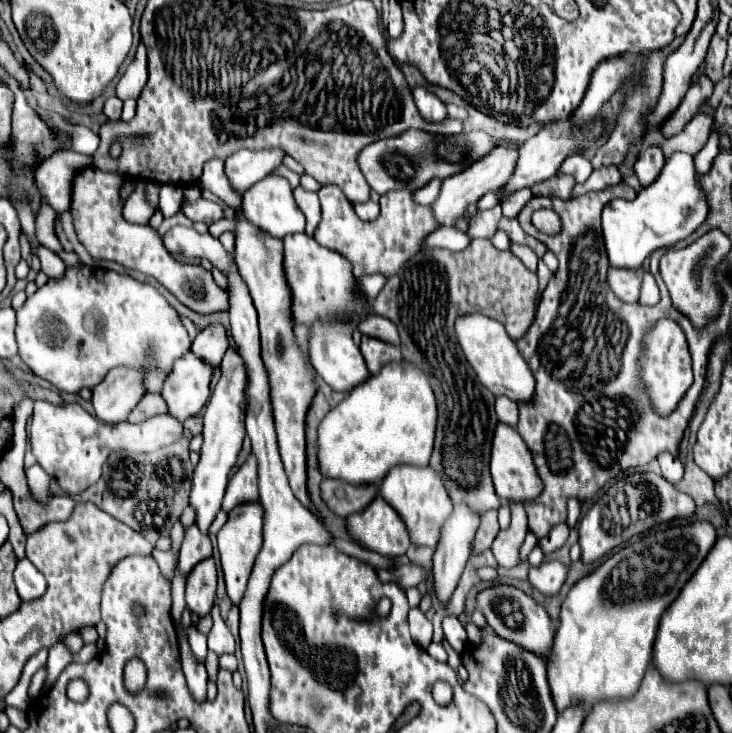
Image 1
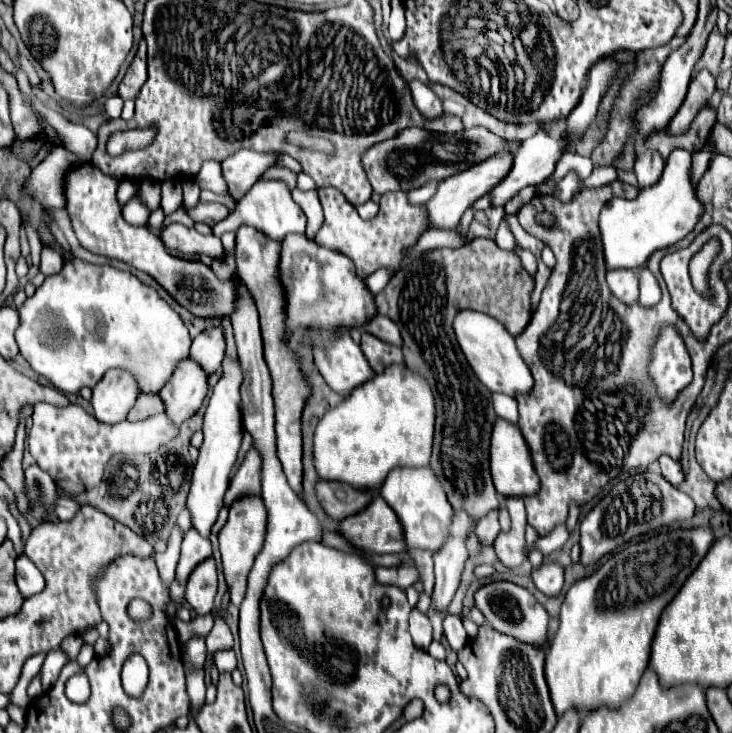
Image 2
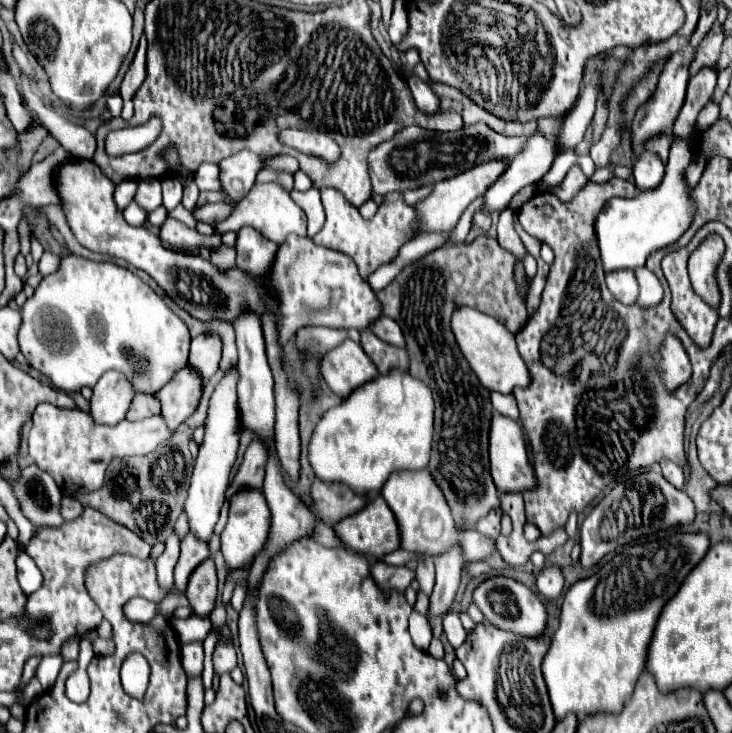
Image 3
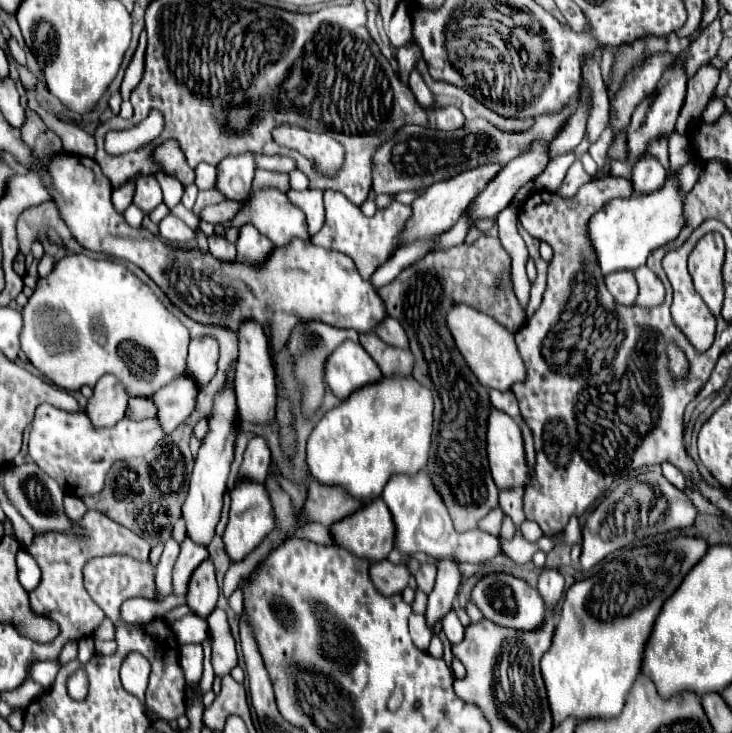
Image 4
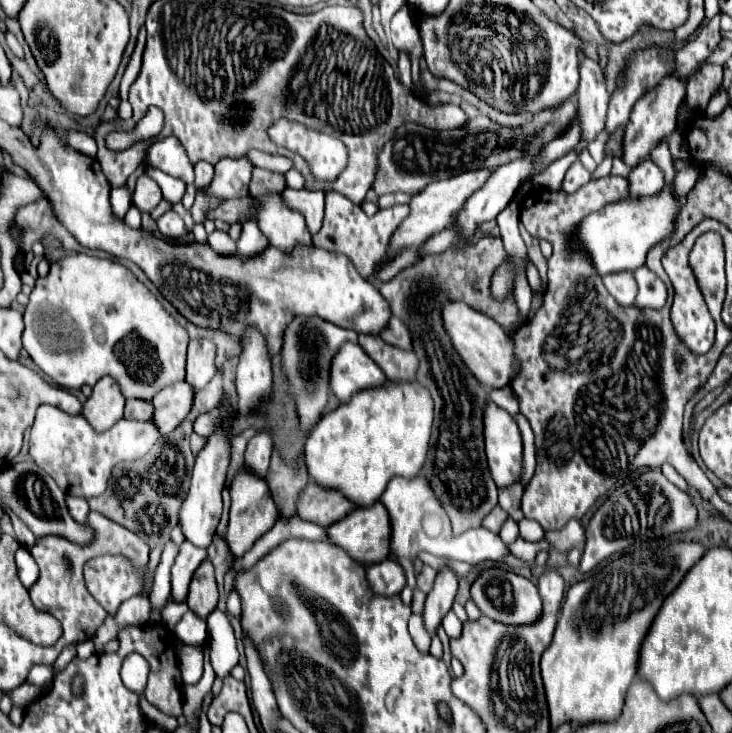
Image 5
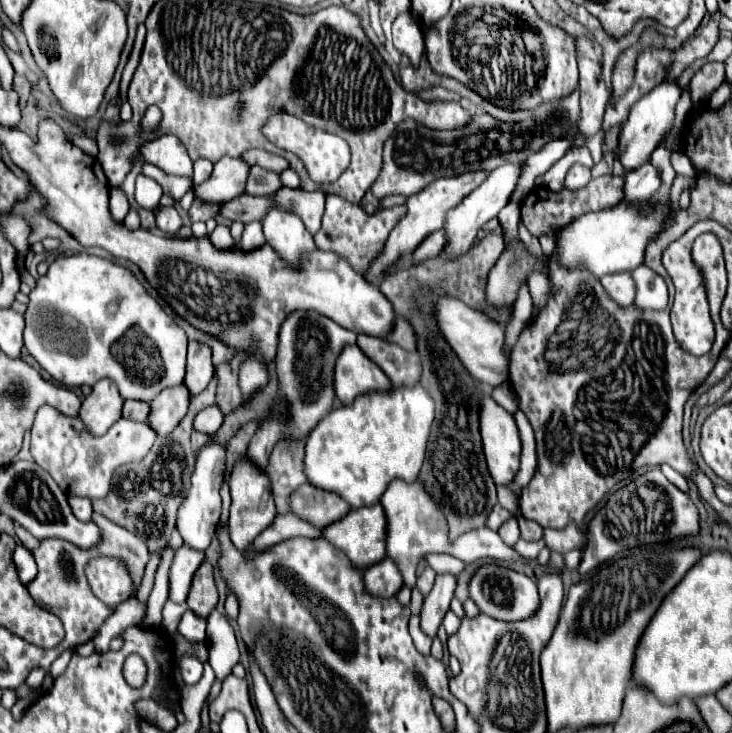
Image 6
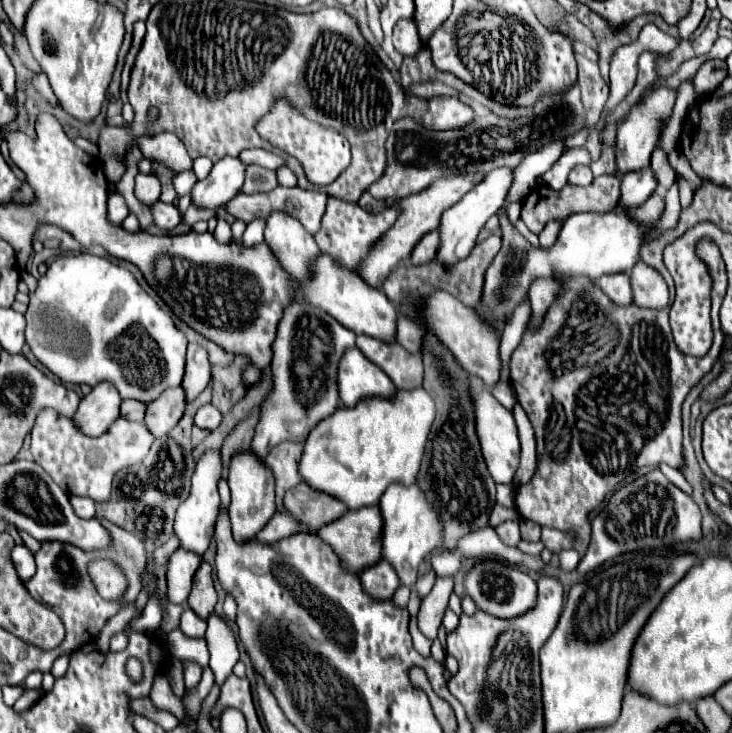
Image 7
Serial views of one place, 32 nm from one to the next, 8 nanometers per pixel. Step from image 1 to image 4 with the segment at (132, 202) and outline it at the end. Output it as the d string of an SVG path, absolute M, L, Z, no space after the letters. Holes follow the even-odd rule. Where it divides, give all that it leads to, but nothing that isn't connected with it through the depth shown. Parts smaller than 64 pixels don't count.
M130 204L130 206L128 206L128 210L124 212L124 218L126 218L126 222L128 222L130 226L140 228L142 218L144 218L144 212L142 212L140 208L136 208L136 204Z

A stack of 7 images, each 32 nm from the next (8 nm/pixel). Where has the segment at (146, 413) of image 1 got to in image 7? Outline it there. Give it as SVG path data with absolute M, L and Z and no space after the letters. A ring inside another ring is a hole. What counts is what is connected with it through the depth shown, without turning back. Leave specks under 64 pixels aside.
M124 400L122 408L120 408L120 414L128 420L134 420L134 422L142 422L144 412L146 412L146 404L140 404L138 400Z

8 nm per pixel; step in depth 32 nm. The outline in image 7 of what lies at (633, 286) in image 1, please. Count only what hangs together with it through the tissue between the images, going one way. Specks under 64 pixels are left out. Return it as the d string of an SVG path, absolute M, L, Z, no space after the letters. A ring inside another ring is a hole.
M626 272L602 276L598 280L598 284L608 294L608 298L612 302L616 302L618 306L632 304L632 286L630 286L630 276Z

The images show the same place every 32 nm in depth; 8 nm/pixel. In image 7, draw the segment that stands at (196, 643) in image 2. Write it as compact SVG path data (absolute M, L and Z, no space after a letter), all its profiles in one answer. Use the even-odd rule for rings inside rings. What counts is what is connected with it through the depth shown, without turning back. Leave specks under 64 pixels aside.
M182 660L182 666L184 666L184 682L186 682L186 688L192 690L200 682L202 666L198 662L192 662L192 660Z

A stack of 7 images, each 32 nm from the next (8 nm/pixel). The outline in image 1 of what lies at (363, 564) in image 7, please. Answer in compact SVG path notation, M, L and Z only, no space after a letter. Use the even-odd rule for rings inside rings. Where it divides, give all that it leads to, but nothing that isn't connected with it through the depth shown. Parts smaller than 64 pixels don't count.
M376 496L366 510L348 516L348 530L360 546L372 552L402 556L410 546L408 528L404 528L402 522L404 520L400 520L400 514L390 504L382 496Z

